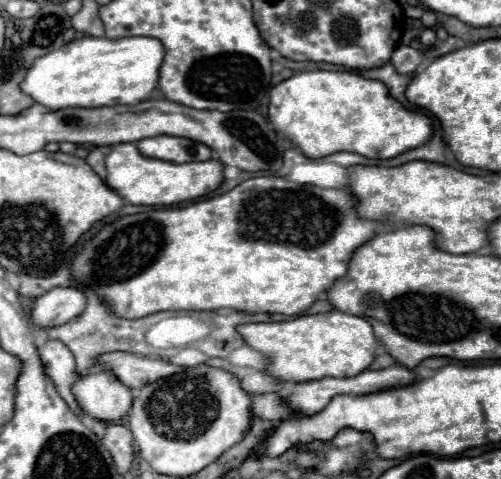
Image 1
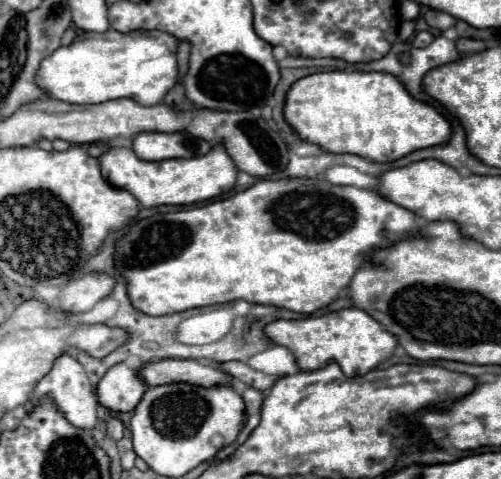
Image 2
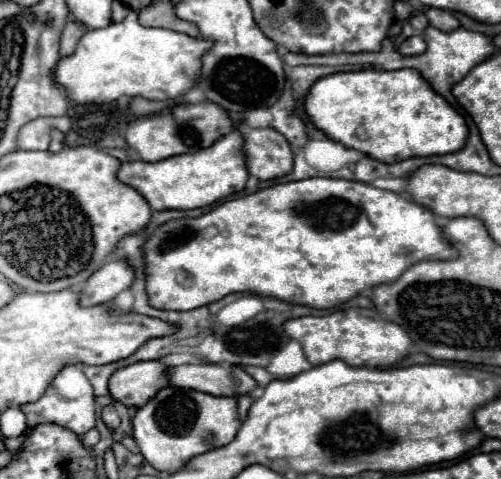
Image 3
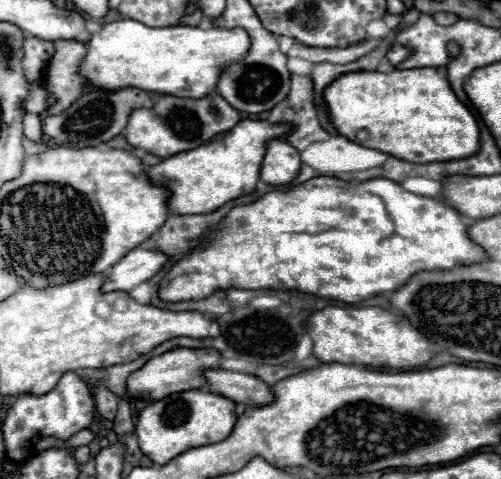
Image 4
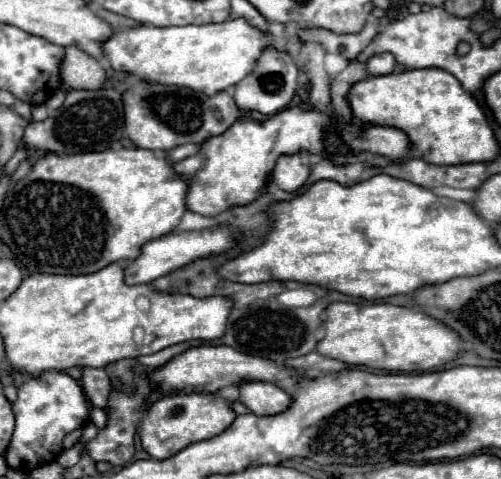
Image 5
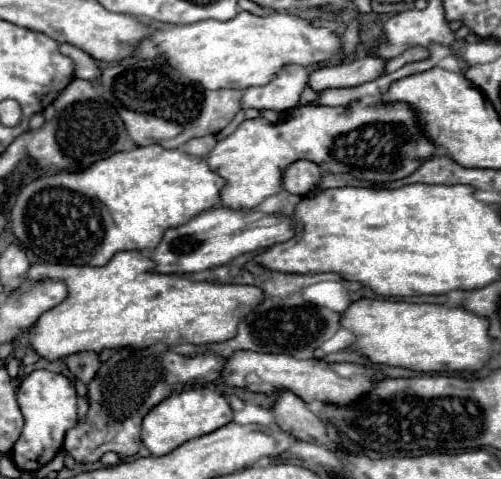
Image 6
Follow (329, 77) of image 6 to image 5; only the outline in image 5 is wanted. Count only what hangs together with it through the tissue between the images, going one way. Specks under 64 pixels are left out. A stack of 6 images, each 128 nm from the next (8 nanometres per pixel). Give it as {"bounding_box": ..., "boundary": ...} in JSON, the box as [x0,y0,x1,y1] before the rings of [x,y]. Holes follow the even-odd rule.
{"bounding_box":[368,52,396,76],"boundary":[[[390,52],[384,54],[376,54],[368,60],[368,72],[372,76],[382,76],[382,74],[390,74],[396,68],[396,58]]]}

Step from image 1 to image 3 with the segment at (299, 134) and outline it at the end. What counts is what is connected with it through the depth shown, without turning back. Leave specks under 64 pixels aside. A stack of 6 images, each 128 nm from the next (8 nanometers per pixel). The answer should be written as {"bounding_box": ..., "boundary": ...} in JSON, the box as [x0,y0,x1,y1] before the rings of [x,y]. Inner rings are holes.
{"bounding_box":[304,68,468,164],"boundary":[[[368,68],[318,78],[304,98],[304,110],[310,122],[330,140],[386,164],[412,156],[456,152],[468,136],[462,114],[412,70],[386,72]]]}

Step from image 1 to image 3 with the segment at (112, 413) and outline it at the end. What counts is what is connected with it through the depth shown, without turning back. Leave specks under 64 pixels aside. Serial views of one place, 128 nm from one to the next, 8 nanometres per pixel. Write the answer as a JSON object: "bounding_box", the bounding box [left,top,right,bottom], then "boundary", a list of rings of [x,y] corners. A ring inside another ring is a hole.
{"bounding_box":[108,362,168,408],"boundary":[[[136,362],[118,368],[108,380],[112,400],[136,408],[144,406],[164,386],[168,386],[166,366],[160,362]]]}

